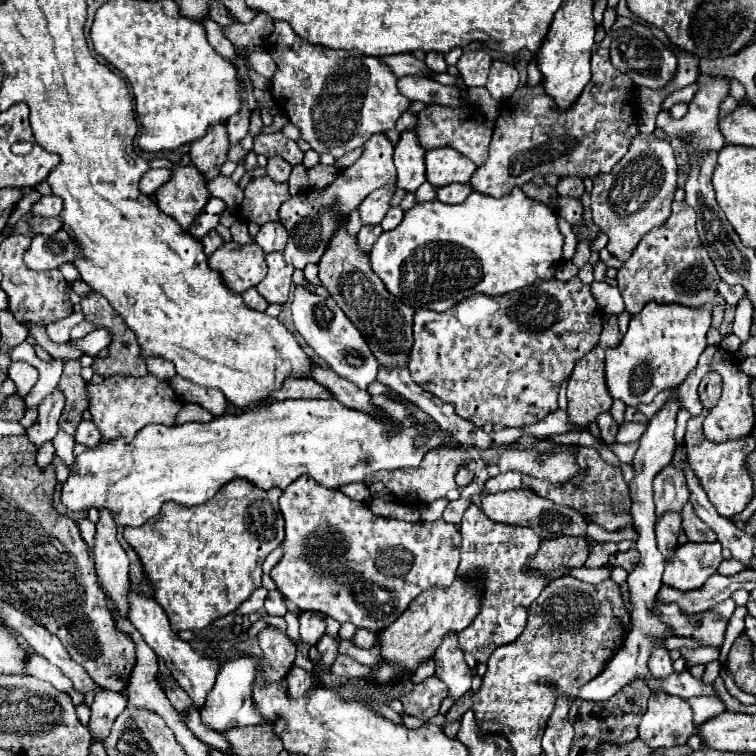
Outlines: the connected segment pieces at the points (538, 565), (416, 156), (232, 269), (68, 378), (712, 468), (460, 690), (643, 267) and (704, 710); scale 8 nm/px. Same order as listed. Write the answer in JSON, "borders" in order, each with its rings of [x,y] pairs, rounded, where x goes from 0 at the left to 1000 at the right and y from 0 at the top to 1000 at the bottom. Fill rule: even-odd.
{"borders":[[[[728,712],[717,714],[714,725],[698,743],[698,751],[712,754],[725,762],[725,767],[735,767],[751,759],[754,751],[770,751],[778,738],[778,717],[772,712]]],[[[532,175],[526,193],[521,196],[521,220],[524,220],[524,246],[548,257],[561,241],[561,196],[553,190],[550,175]]],[[[299,320],[275,341],[275,349],[280,357],[291,360],[296,376],[312,389],[341,378],[352,365],[349,331],[339,320],[325,325]]],[[[95,476],[85,481],[85,492],[79,500],[79,516],[87,524],[87,537],[79,553],[79,569],[85,569],[87,574],[101,571],[103,561],[108,558],[108,545],[116,540],[116,519],[114,519],[114,503],[106,497],[106,479]]],[[[931,550],[913,553],[910,566],[907,566],[905,582],[907,582],[910,614],[921,624],[921,630],[926,632],[939,664],[947,672],[947,677],[958,685],[966,685],[966,683],[981,677],[997,656],[995,630],[992,630],[992,622],[989,622],[989,601],[984,598],[987,582],[960,585],[960,587],[942,587],[929,574],[929,566],[926,566],[929,556],[931,556]]],[[[598,836],[587,841],[582,857],[577,860],[577,897],[593,907],[593,923],[598,926],[606,926],[622,913],[624,886],[614,876],[603,839]]],[[[889,267],[886,288],[873,302],[862,302],[862,307],[849,312],[836,339],[817,354],[815,370],[828,402],[828,413],[833,415],[844,415],[857,399],[870,399],[905,402],[913,407],[939,405],[942,434],[950,434],[958,423],[960,405],[952,405],[947,397],[952,365],[937,333],[931,333],[929,317],[923,315],[921,280],[907,267]],[[865,360],[873,360],[873,365],[865,368]]],[[[921,921],[921,923],[910,926],[910,931],[918,942],[918,960],[921,963],[926,963],[926,958],[942,952],[952,942],[960,942],[960,934],[947,921]]]]}

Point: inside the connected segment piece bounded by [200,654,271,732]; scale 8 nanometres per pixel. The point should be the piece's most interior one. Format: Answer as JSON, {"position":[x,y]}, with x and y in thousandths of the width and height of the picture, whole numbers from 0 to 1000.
{"position":[306,923]}

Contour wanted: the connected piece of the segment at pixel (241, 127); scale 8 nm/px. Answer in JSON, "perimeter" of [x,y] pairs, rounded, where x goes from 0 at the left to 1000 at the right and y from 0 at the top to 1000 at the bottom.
{"perimeter":[[[320,130],[320,143],[315,151],[310,151],[302,164],[299,164],[299,172],[302,172],[302,183],[304,183],[304,190],[315,190],[325,177],[328,177],[328,164],[331,164],[331,148],[325,143],[325,135]]]}

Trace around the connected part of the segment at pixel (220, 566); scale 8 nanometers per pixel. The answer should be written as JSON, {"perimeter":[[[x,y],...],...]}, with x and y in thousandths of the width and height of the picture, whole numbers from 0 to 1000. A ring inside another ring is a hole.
{"perimeter":[[[307,635],[291,646],[275,667],[265,667],[265,672],[243,672],[241,667],[222,664],[206,688],[196,688],[196,693],[185,698],[164,698],[164,714],[180,728],[190,762],[204,780],[204,794],[222,812],[230,836],[278,828],[283,820],[312,810],[317,799],[347,775],[347,743],[376,714],[376,685],[368,672],[370,653],[370,646],[352,651],[331,638]]]}

